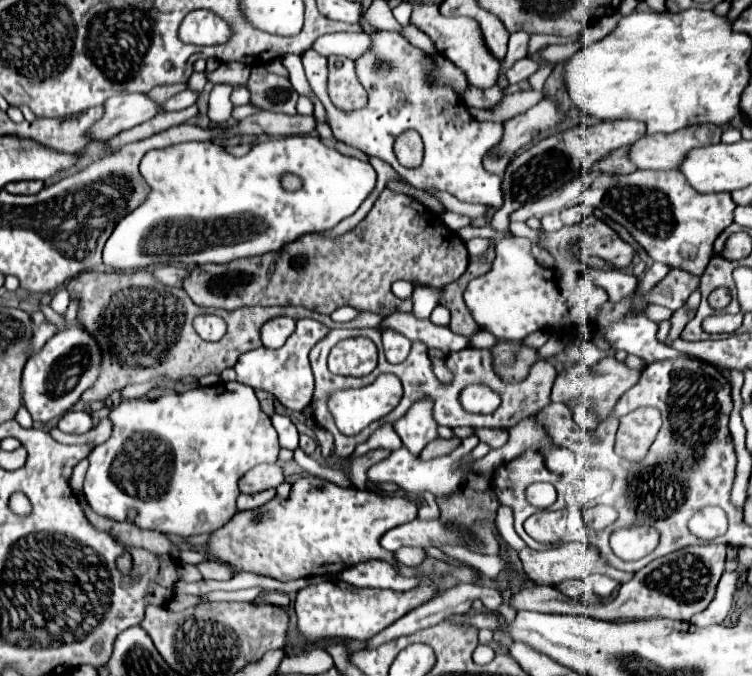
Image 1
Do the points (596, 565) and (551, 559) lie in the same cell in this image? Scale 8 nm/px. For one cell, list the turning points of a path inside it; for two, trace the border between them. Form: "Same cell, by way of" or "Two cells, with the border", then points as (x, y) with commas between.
Same cell, by way of (586, 563)

